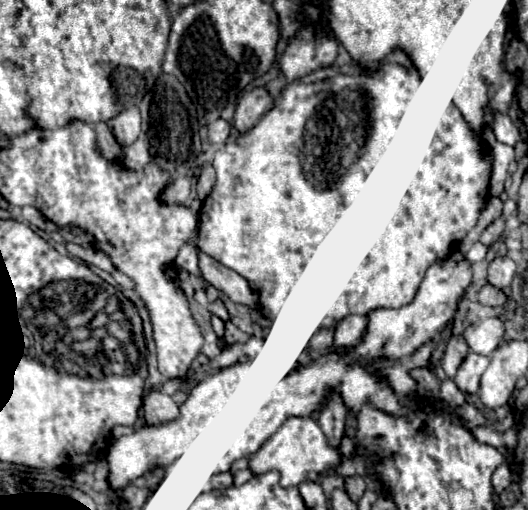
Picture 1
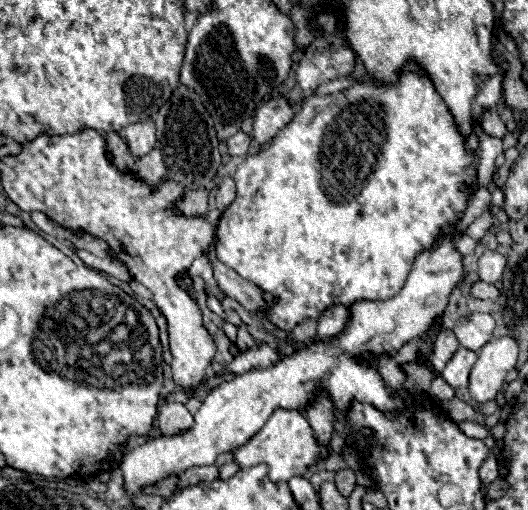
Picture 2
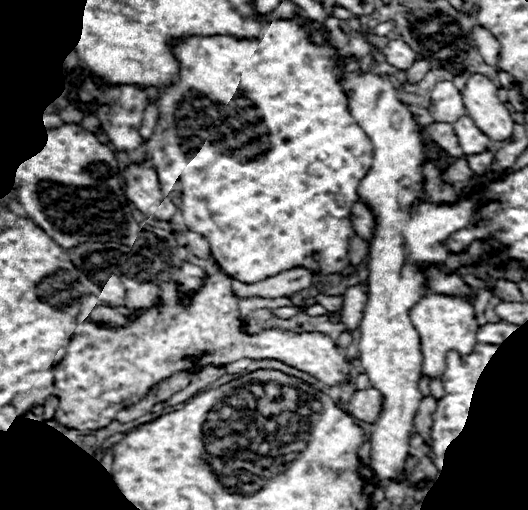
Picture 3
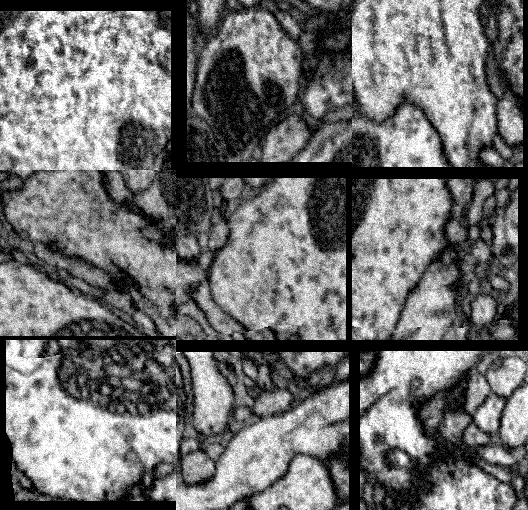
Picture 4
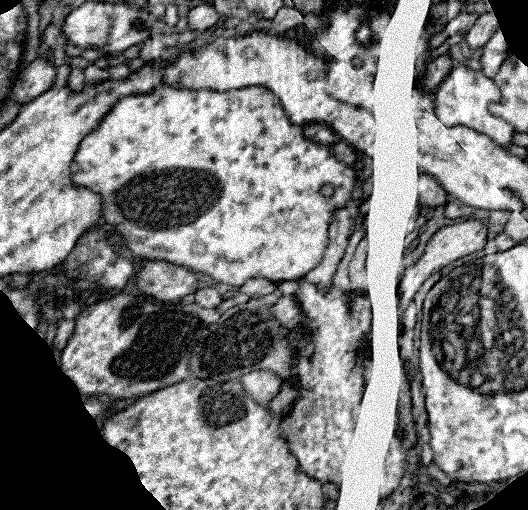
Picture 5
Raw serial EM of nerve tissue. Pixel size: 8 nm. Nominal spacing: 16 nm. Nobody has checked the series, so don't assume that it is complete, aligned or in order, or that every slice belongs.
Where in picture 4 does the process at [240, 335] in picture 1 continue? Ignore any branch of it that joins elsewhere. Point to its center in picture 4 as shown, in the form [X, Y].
[265, 382]

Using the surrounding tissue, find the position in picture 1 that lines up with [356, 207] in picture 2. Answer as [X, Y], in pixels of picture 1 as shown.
[338, 196]

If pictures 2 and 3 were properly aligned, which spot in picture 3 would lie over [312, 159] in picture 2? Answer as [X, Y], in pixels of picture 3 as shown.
[214, 152]

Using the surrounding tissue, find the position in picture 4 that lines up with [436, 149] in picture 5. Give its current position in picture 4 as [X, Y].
[305, 429]

